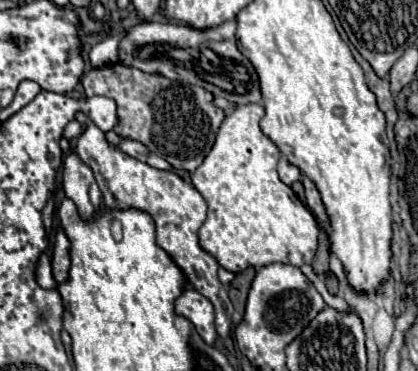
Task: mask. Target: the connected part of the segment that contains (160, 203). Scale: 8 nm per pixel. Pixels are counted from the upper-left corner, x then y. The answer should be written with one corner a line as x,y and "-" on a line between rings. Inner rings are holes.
91,121
85,123
85,131
79,135
75,149
89,167
93,167
93,175
97,175
97,185
103,195
103,203
107,209
139,209
153,217
157,227
157,245
175,261
175,265
183,271
187,283
207,297
215,307
215,329
219,337
229,337
231,331
231,313
233,303
229,301
227,289
221,285
217,277
219,263
199,247
197,231
205,223
207,217
207,203
201,193
185,183
173,171
157,171
115,147
109,147
103,131
95,127

